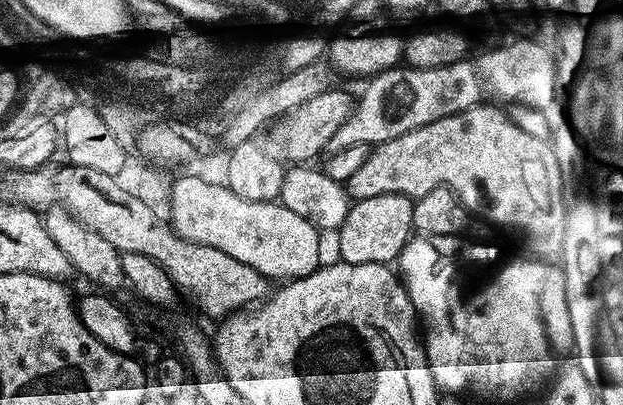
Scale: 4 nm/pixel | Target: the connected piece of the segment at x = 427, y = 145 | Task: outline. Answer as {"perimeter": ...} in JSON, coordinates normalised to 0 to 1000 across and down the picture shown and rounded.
{"perimeter":[[[774,252],[762,259],[761,267],[743,272],[737,281],[724,281],[717,291],[705,291],[705,301],[692,301],[685,311],[673,311],[673,321],[653,321],[653,331],[640,331],[640,341],[628,341],[628,351],[615,351],[604,358],[594,373],[589,400],[583,400],[583,410],[576,410],[576,420],[570,420],[570,430],[563,430],[563,440],[557,440],[551,452],[554,472],[560,479],[562,496],[567,499],[583,489],[602,489],[602,479],[647,479],[648,484],[668,489],[685,479],[685,469],[716,464],[734,481],[734,494],[743,506],[748,523],[761,536],[774,533],[775,541],[787,543],[791,553],[799,553],[811,573],[825,573],[856,620],[851,625],[857,635],[894,637],[907,617],[904,585],[910,570],[910,519],[904,499],[904,440],[897,430],[897,400],[891,400],[886,353],[880,343],[852,341],[844,323],[833,321],[833,311],[827,311],[827,304],[817,289],[815,274],[791,252]]]}

